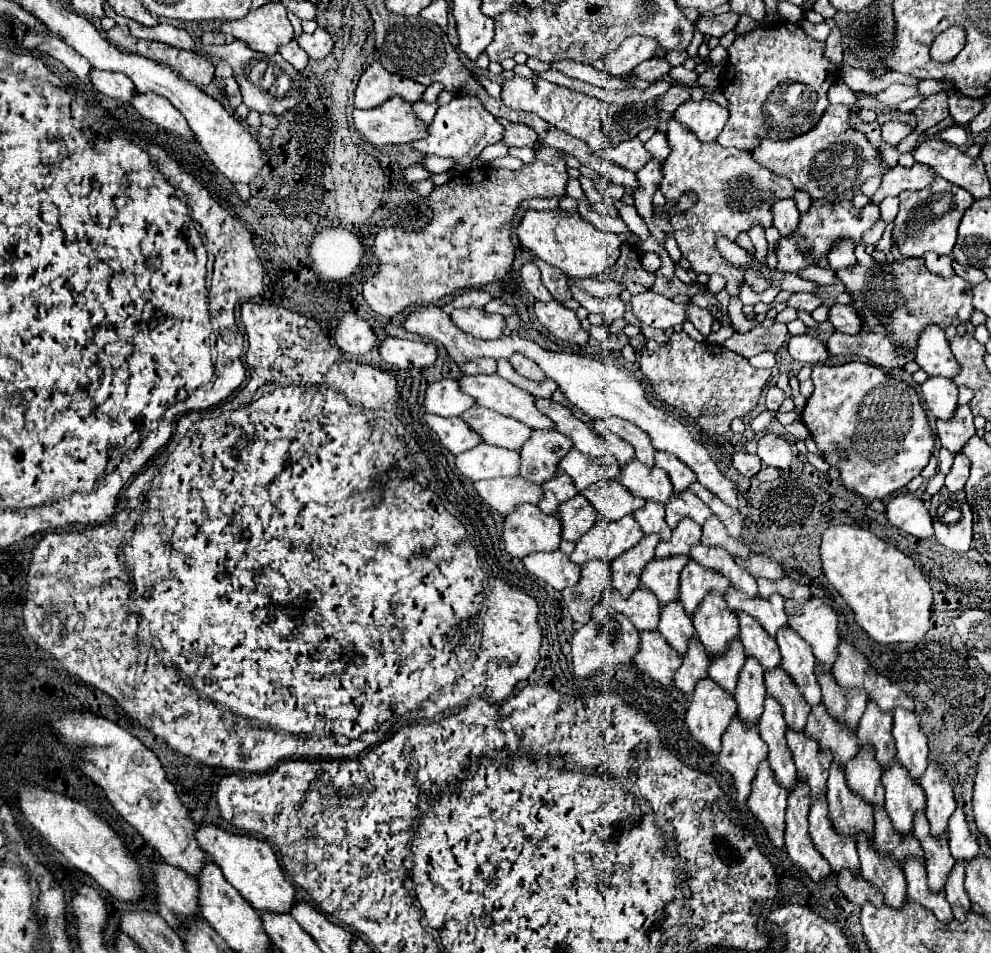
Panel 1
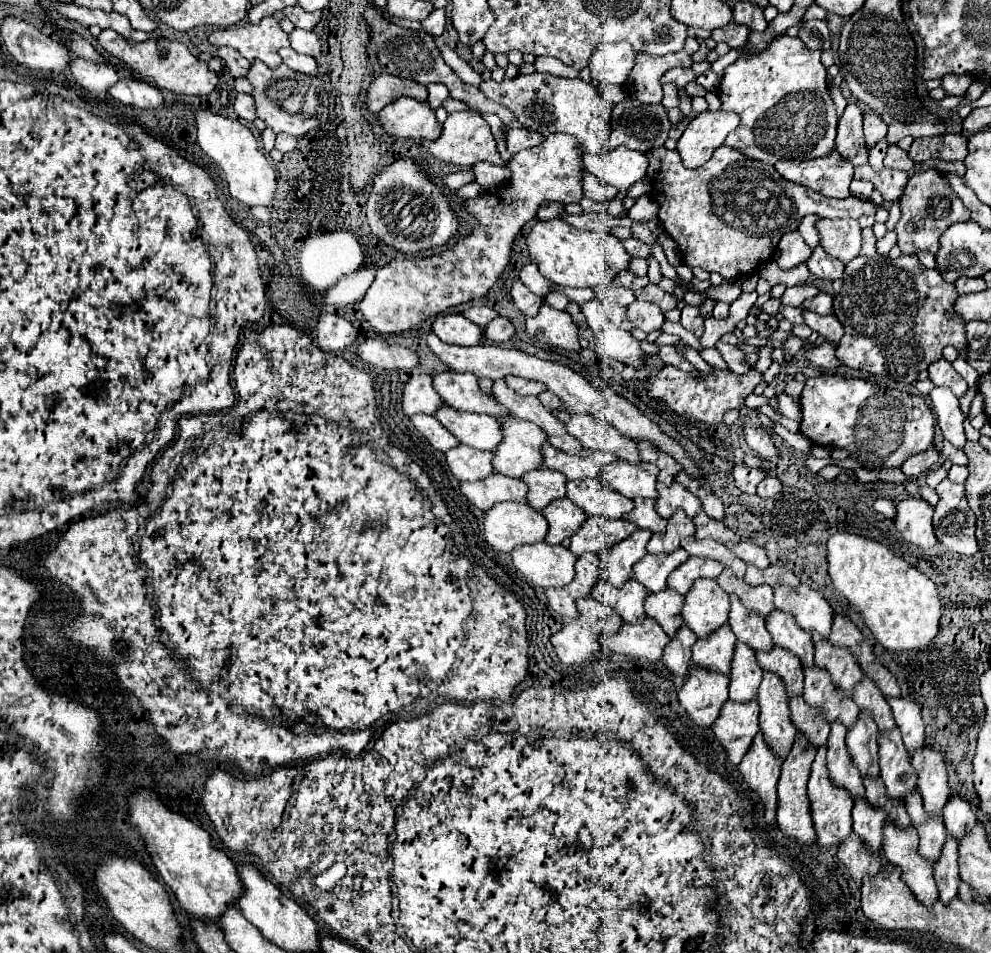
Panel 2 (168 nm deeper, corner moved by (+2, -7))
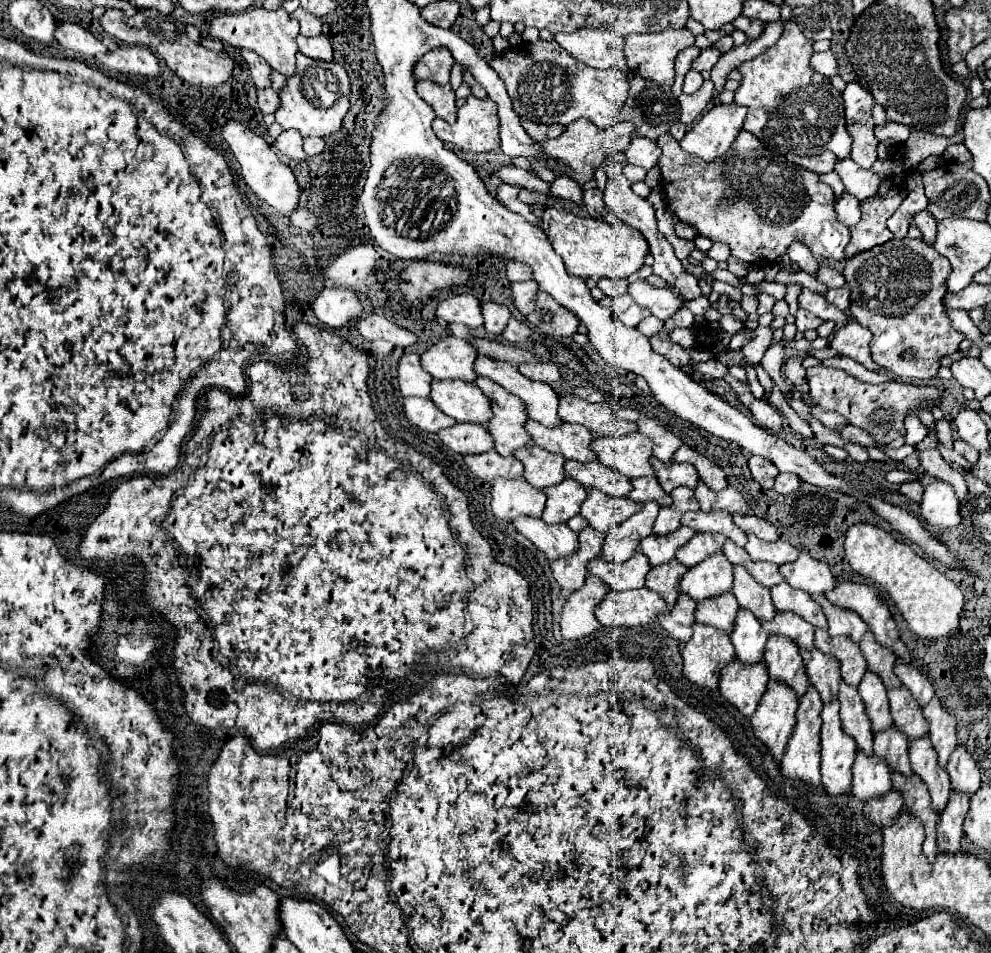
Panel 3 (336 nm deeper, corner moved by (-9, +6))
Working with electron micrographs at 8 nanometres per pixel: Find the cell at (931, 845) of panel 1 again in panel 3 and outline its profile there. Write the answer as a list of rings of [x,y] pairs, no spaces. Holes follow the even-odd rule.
[[[927,734],[909,744],[909,758],[913,772],[919,774],[921,780],[929,786],[933,808],[939,814],[949,800],[951,784],[949,784],[949,774],[937,762],[937,752]]]

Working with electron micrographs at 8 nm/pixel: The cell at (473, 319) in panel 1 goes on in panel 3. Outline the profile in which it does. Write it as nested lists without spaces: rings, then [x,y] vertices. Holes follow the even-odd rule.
[[[471,294],[449,296],[449,298],[439,302],[437,318],[443,318],[449,324],[461,322],[467,328],[479,328],[479,326],[483,326],[481,302],[475,296],[471,296]]]

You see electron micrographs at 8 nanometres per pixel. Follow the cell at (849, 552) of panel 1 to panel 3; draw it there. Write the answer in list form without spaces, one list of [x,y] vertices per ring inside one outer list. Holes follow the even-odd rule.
[[[855,524],[847,532],[845,552],[855,572],[859,572],[863,578],[881,584],[889,592],[905,622],[909,624],[909,630],[917,636],[939,638],[959,626],[961,610],[965,604],[961,590],[929,562],[919,558],[907,544],[897,542],[891,534],[877,526]]]

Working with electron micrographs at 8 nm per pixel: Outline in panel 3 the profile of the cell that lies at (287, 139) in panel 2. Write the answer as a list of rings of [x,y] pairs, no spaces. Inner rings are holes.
[[[305,138],[303,148],[305,148],[307,156],[323,154],[323,150],[325,150],[325,140],[323,140],[323,138]]]

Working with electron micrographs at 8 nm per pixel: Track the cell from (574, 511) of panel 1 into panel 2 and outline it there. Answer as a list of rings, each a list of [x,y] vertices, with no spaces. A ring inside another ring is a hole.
[[[568,497],[550,503],[546,509],[542,509],[542,515],[548,519],[550,525],[550,531],[546,535],[546,543],[550,545],[558,545],[564,539],[572,537],[586,521],[586,513],[578,509]]]

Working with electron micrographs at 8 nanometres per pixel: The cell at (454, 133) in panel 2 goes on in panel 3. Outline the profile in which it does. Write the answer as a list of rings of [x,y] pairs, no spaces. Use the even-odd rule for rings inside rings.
[[[469,96],[467,102],[459,108],[455,124],[447,124],[445,120],[437,118],[433,122],[433,128],[435,128],[435,134],[439,136],[439,140],[449,142],[461,150],[491,152],[499,146],[499,116],[497,116],[497,104],[491,98],[479,100],[475,96]]]

